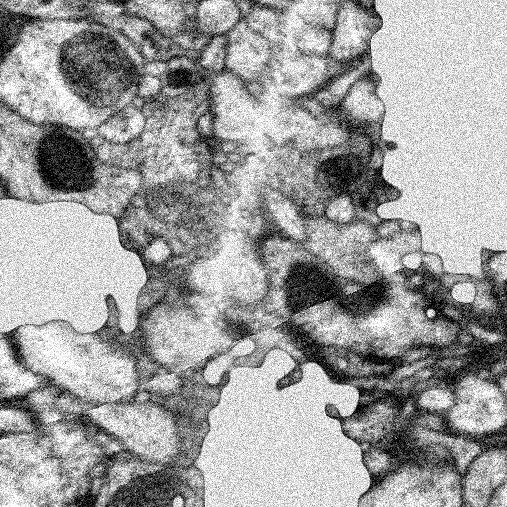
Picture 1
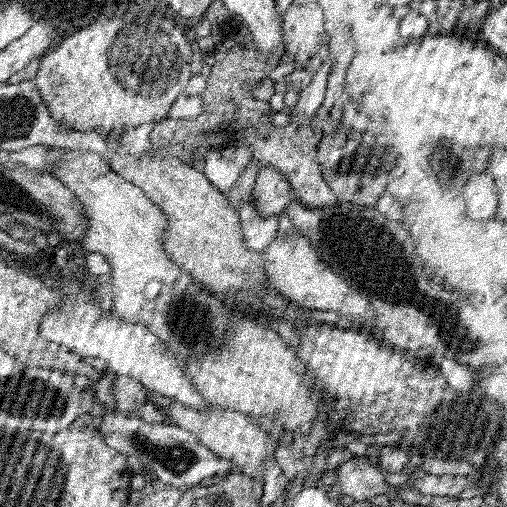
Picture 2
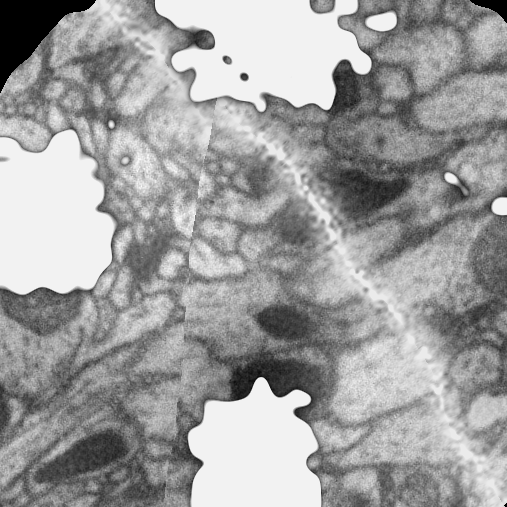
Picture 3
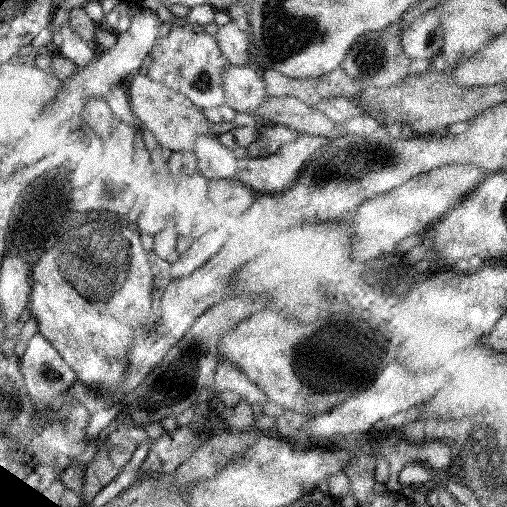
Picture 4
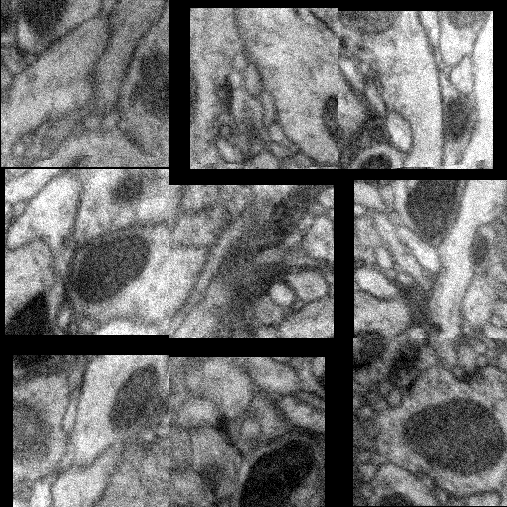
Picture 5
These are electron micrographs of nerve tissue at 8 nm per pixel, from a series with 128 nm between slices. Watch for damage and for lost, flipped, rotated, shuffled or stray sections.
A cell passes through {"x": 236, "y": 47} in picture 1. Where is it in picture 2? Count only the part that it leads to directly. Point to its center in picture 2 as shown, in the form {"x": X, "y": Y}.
{"x": 303, "y": 26}

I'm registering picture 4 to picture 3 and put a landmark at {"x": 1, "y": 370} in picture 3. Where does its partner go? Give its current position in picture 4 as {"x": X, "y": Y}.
{"x": 57, "y": 328}

